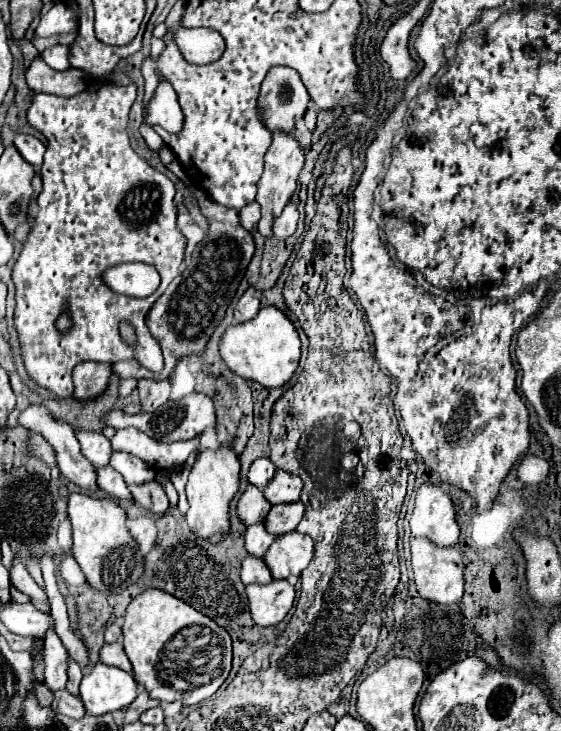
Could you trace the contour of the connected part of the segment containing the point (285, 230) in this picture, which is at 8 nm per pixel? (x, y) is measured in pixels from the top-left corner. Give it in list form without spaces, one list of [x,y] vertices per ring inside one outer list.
[[[288,202],[286,208],[282,210],[282,214],[272,222],[272,232],[276,238],[288,238],[294,234],[296,230],[296,222],[298,222],[298,208],[294,202]]]

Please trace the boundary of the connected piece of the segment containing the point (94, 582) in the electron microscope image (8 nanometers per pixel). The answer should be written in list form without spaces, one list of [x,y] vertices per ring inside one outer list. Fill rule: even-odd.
[[[74,492],[68,496],[68,516],[74,530],[74,558],[90,586],[100,592],[118,594],[134,584],[138,544],[126,528],[126,510],[110,498]]]

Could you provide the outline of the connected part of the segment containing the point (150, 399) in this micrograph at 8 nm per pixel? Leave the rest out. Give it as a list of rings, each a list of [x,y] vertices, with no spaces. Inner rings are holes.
[[[140,380],[138,382],[142,412],[154,412],[170,398],[170,382],[168,380]]]

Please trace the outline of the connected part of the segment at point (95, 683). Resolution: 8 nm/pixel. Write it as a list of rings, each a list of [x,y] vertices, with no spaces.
[[[98,662],[84,672],[80,698],[88,714],[108,714],[132,704],[136,698],[136,680],[116,666]]]

